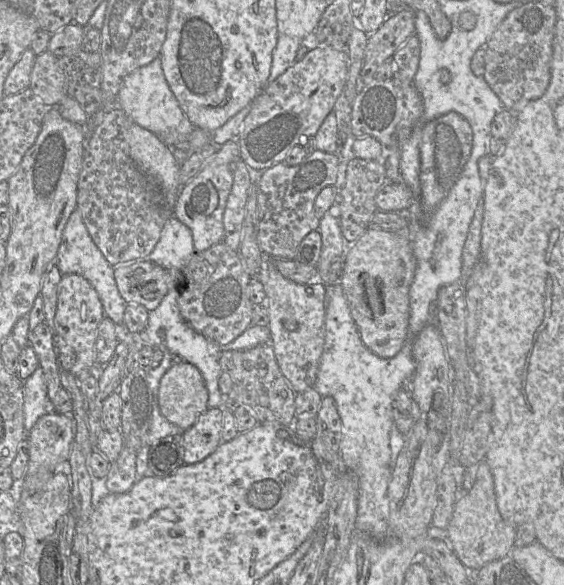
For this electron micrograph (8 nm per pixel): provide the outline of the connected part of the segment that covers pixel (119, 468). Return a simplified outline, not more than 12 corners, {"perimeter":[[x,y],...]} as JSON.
{"perimeter":[[124,446],[106,476],[108,493],[136,483],[137,453]]}

